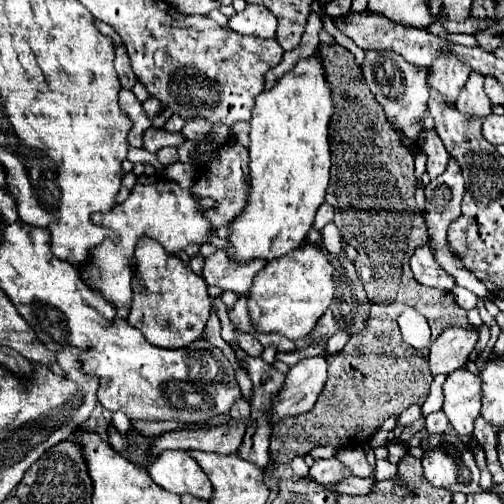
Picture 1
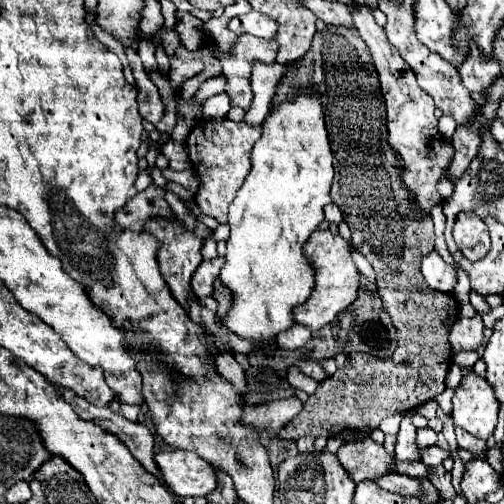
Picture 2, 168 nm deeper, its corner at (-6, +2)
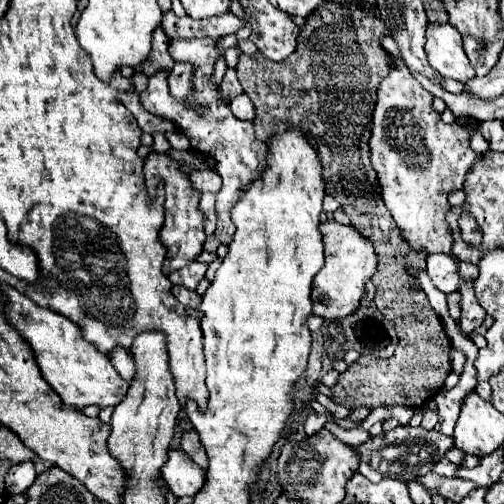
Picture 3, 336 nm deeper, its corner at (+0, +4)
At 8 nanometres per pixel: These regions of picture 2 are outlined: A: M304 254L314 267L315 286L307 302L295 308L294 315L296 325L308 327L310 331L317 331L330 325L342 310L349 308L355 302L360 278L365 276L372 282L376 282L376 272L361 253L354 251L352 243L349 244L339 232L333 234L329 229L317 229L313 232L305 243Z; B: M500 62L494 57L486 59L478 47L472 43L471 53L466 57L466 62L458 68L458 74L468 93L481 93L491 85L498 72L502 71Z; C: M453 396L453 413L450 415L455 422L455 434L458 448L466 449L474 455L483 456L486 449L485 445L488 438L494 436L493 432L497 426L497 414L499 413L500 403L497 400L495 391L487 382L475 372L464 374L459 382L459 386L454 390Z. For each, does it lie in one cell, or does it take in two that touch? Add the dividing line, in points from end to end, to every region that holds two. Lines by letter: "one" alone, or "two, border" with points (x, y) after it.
A: two, border (354, 251), (351, 254), (352, 260), (362, 275)
B: one
C: two, border (455, 425), (470, 433), (484, 441)

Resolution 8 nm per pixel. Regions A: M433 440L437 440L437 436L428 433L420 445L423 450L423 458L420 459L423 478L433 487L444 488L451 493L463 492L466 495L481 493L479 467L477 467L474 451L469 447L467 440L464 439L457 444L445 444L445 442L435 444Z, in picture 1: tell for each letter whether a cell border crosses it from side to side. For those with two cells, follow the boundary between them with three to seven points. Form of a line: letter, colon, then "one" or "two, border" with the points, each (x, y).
A: one

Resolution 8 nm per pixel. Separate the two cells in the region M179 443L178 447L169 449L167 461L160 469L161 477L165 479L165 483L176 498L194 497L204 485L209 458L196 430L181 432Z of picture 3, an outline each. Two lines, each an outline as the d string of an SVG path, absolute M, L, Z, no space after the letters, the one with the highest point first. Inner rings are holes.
M193 429L189 432L181 432L179 443L178 448L183 449L191 460L196 462L197 467L206 471L209 465L209 458L207 456L207 451L205 451L199 439L197 431Z
M169 449L167 461L161 467L161 477L176 498L194 497L201 491L205 471L197 467L183 449Z

